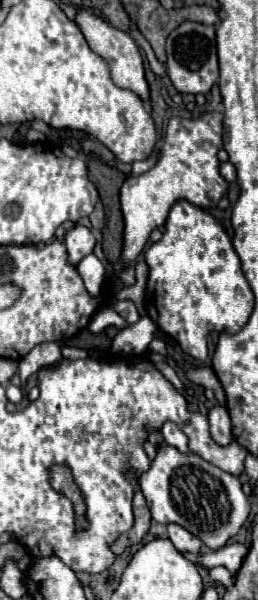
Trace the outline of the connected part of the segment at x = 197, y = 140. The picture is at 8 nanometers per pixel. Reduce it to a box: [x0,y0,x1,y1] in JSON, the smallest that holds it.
[121,111,227,263]

